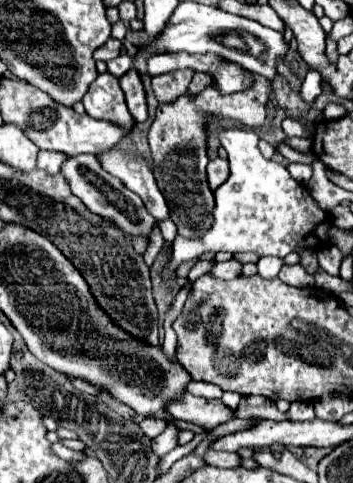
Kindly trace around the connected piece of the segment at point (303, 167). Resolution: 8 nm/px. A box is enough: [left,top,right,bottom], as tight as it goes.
[287,164,311,184]

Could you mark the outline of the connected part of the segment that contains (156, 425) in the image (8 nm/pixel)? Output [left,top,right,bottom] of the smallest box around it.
[139,416,167,438]

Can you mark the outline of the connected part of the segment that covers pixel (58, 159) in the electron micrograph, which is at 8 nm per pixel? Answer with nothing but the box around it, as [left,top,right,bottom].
[37,150,67,174]

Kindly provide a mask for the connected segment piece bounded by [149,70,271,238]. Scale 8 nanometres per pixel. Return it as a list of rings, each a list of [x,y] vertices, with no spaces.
[[[245,70],[251,76],[251,88],[223,96],[213,84],[207,86],[201,94],[181,94],[173,102],[165,102],[157,106],[155,120],[149,128],[149,146],[153,158],[153,172],[155,182],[165,196],[171,220],[177,224],[181,236],[199,236],[201,232],[209,230],[213,224],[213,192],[207,186],[205,168],[209,164],[207,156],[207,120],[209,118],[225,118],[237,120],[253,130],[261,128],[267,118],[267,104],[271,96],[271,82],[263,80],[263,76],[255,76],[255,72]]]

